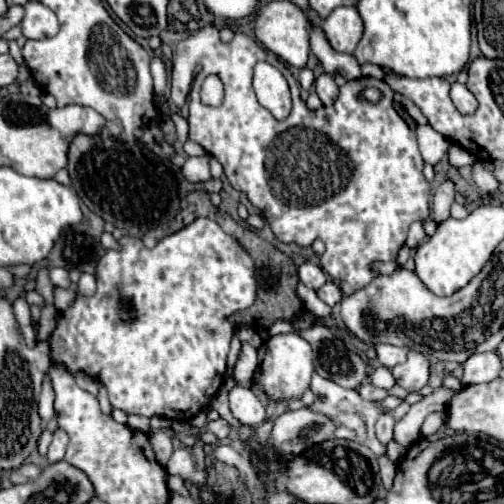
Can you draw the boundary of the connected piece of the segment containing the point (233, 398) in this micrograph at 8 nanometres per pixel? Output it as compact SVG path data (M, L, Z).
M234 387L230 391L230 411L242 425L248 427L258 427L266 419L266 411L260 399L254 395L252 389L244 387Z

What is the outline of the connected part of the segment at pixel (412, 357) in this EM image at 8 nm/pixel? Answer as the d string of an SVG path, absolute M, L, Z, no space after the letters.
M410 351L406 363L396 365L392 369L392 375L396 383L404 387L408 393L420 391L428 383L428 359L418 351Z

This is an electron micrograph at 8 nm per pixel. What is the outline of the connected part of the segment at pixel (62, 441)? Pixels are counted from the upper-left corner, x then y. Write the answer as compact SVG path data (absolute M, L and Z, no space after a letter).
M56 429L56 433L54 433L54 439L52 439L50 447L48 447L48 455L46 455L48 463L58 463L58 461L62 461L62 459L64 459L66 445L68 445L68 435L66 435L64 431Z

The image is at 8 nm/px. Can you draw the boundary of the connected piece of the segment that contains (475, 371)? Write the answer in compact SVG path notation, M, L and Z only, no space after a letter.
M476 353L466 359L464 363L464 375L462 375L462 385L474 385L474 383L488 383L498 377L502 369L500 357L492 353Z

